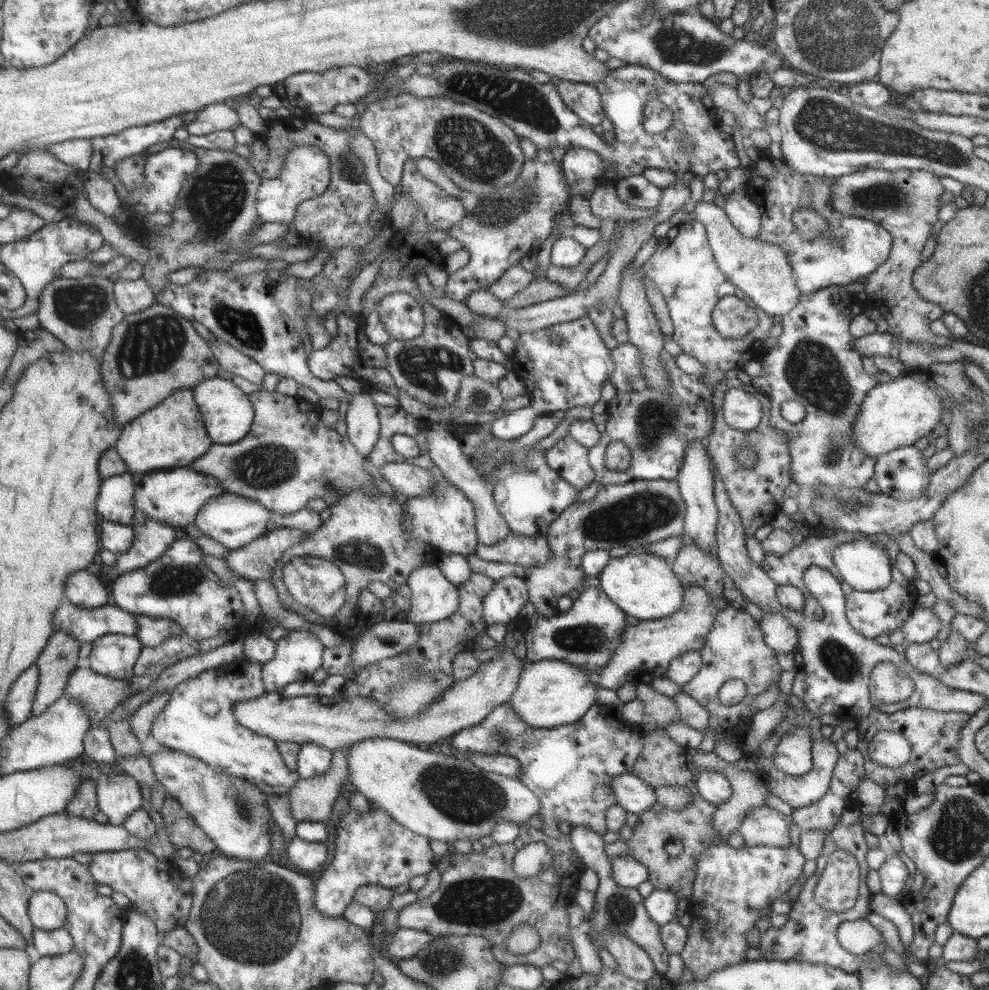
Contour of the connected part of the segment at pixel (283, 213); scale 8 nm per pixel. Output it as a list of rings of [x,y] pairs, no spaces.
[[[318,147],[290,149],[284,169],[274,179],[261,179],[257,194],[257,213],[260,221],[291,223],[298,205],[304,200],[320,196],[330,184],[330,159]]]

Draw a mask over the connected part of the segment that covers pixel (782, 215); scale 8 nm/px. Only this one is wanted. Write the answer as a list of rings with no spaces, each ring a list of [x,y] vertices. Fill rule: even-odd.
[[[782,157],[759,158],[758,161],[752,162],[751,166],[752,179],[750,178],[746,184],[746,194],[760,206],[763,214],[762,231],[760,231],[758,239],[762,240],[762,242],[768,242],[768,244],[778,244],[782,250],[785,250],[786,254],[788,254],[788,260],[790,260],[790,266],[792,266],[799,292],[802,292],[802,294],[814,294],[820,288],[858,282],[860,278],[876,272],[878,266],[886,262],[893,245],[893,238],[888,229],[873,220],[848,216],[834,209],[830,205],[829,187],[824,184],[824,178],[796,172],[785,164]],[[798,208],[814,208],[818,214],[822,214],[828,220],[830,229],[826,229],[826,231],[822,231],[822,233],[818,233],[818,235],[814,235],[810,239],[802,238],[798,227],[792,221],[792,214]]]

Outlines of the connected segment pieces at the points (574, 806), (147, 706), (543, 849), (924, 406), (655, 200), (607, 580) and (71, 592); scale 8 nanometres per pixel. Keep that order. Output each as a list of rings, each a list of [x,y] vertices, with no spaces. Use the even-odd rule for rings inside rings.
[[[510,702],[497,706],[476,726],[460,730],[452,738],[456,746],[456,754],[464,756],[478,752],[478,754],[503,754],[512,756],[520,761],[520,774],[516,776],[524,785],[528,786],[541,803],[538,817],[545,823],[542,830],[547,836],[560,838],[559,823],[564,820],[572,827],[590,828],[602,836],[609,831],[606,827],[605,815],[608,808],[617,804],[612,793],[612,780],[614,777],[631,773],[638,756],[642,752],[645,735],[643,724],[629,722],[622,716],[621,709],[611,705],[594,703],[578,722],[564,724],[555,728],[532,728],[526,724],[512,708]]]
[[[164,691],[164,693],[158,693],[154,695],[148,702],[142,703],[140,708],[134,711],[134,714],[128,719],[134,735],[138,737],[140,742],[143,742],[150,736],[150,728],[154,724],[154,720],[157,719],[158,714],[164,710],[164,706],[168,704],[170,700],[171,691]]]
[[[536,842],[522,848],[513,861],[513,870],[518,877],[534,877],[549,869],[553,851],[544,843]]]
[[[907,374],[872,388],[864,397],[852,429],[852,439],[864,455],[878,458],[898,448],[913,446],[922,436],[932,437],[938,432],[944,411],[942,398],[919,380]]]
[[[643,174],[622,179],[620,200],[638,208],[655,208],[662,198],[662,189],[649,182]]]
[[[630,552],[620,558],[612,557],[598,575],[603,592],[626,614],[640,621],[651,621],[669,617],[682,606],[684,588],[672,566],[656,554]]]
[[[86,569],[68,575],[65,579],[65,599],[72,604],[96,608],[108,604],[108,590],[104,584]]]

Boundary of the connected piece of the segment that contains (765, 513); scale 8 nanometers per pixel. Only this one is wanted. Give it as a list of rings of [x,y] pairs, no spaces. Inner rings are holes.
[[[738,378],[733,380],[723,379],[713,392],[713,406],[715,411],[715,425],[712,433],[709,434],[706,442],[707,454],[711,462],[714,463],[713,472],[716,472],[730,496],[734,508],[738,510],[742,524],[744,524],[747,538],[754,536],[756,530],[764,524],[772,523],[774,517],[779,512],[782,503],[782,496],[786,487],[793,487],[794,482],[791,477],[791,457],[788,438],[785,438],[780,431],[770,426],[771,411],[769,395],[758,392],[754,386],[742,383]],[[731,389],[743,389],[745,392],[759,398],[763,406],[763,420],[760,428],[752,431],[742,432],[728,426],[723,414],[723,404],[726,392]],[[744,446],[750,446],[755,450],[758,461],[754,468],[744,468],[736,461],[735,455]]]

